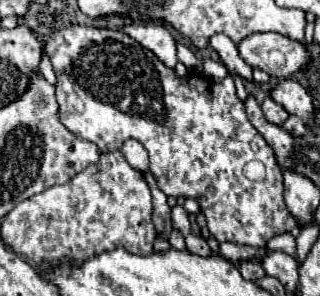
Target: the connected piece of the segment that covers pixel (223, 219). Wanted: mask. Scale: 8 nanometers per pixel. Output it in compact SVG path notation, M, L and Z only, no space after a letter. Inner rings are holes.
M74 23L54 29L46 39L46 53L58 75L56 99L60 105L60 121L80 139L96 143L102 153L120 149L126 139L140 141L150 155L150 171L156 177L160 191L168 197L196 199L206 215L210 235L220 243L234 241L252 247L266 247L268 239L298 225L282 197L284 183L280 179L282 169L276 155L248 121L244 103L238 99L230 75L218 83L198 73L194 73L194 81L192 77L178 77L174 69L160 63L152 51L140 47L140 43L122 31ZM254 159L262 161L266 167L264 181L250 181L242 173L244 165Z

